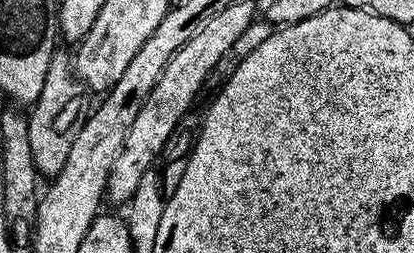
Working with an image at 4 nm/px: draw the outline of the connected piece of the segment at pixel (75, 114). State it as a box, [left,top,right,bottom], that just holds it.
[27,52,89,179]

